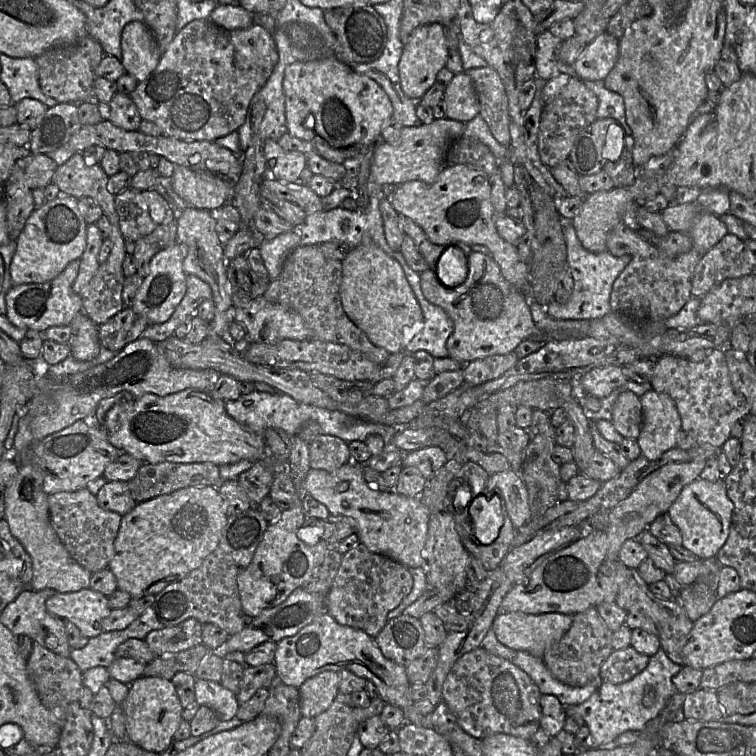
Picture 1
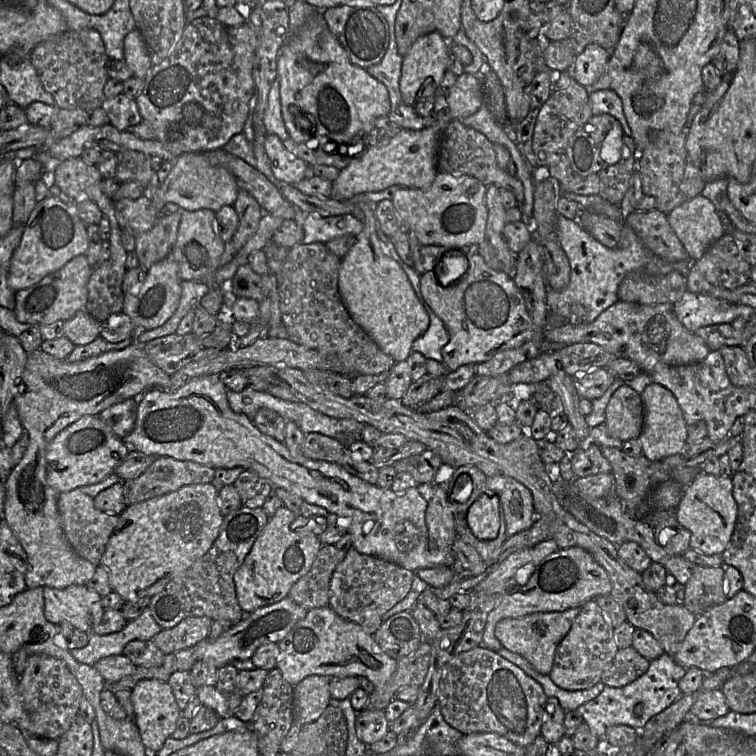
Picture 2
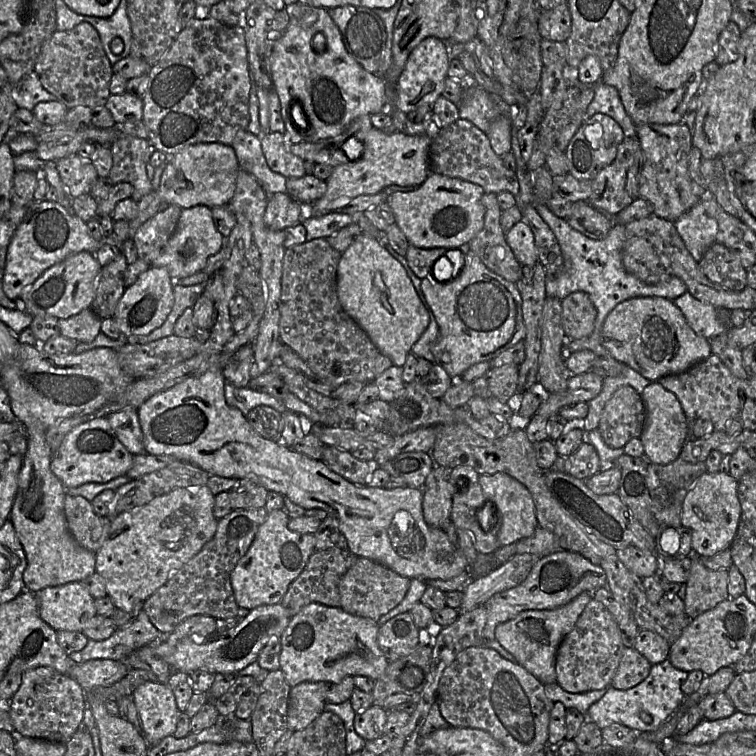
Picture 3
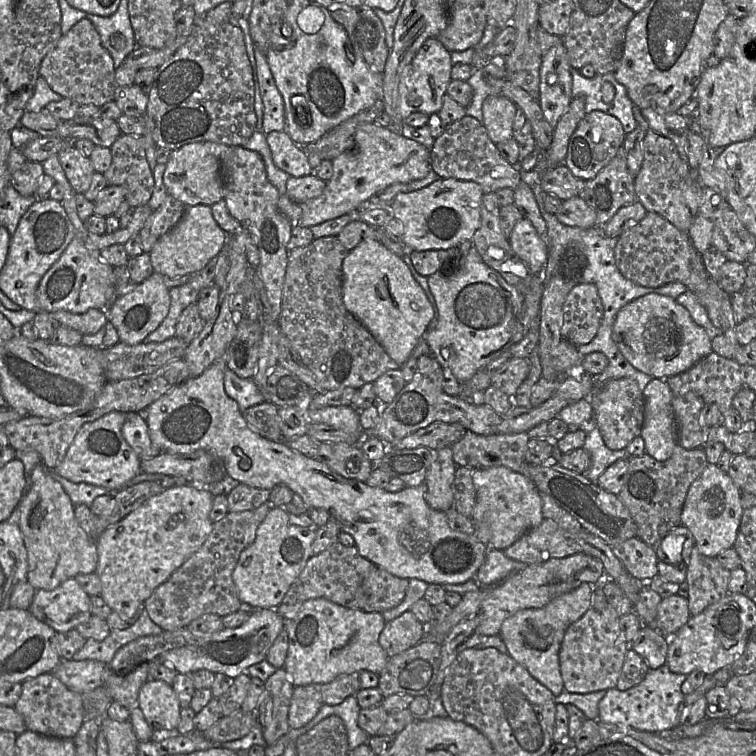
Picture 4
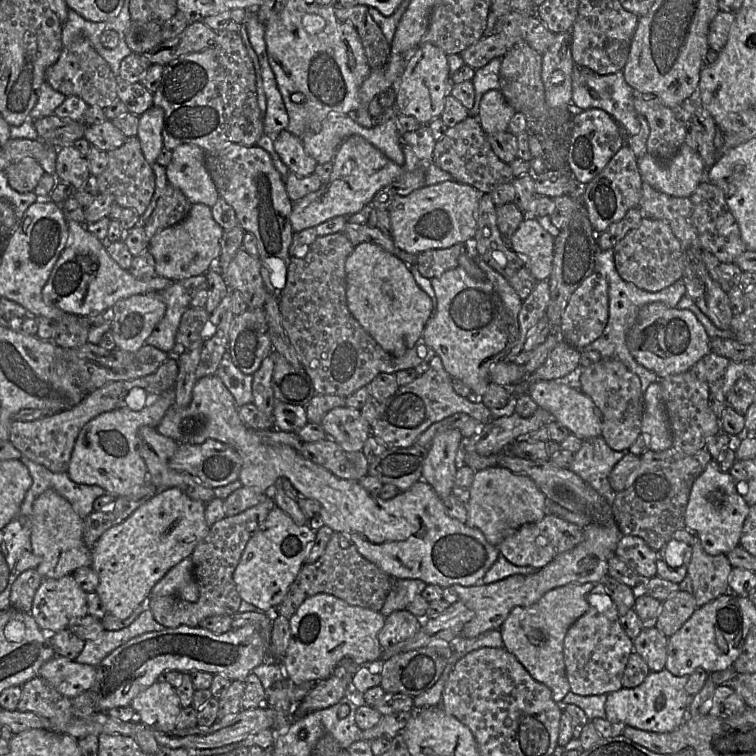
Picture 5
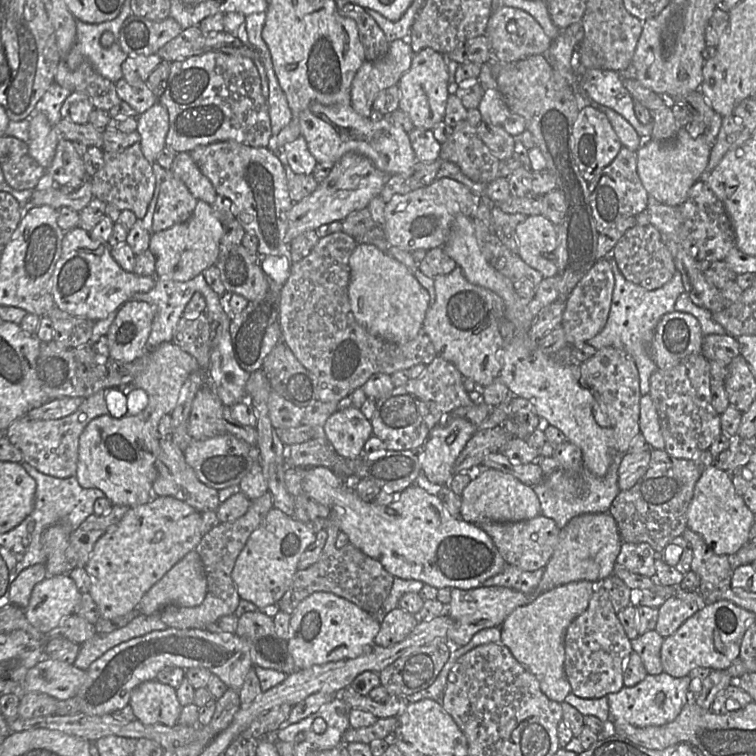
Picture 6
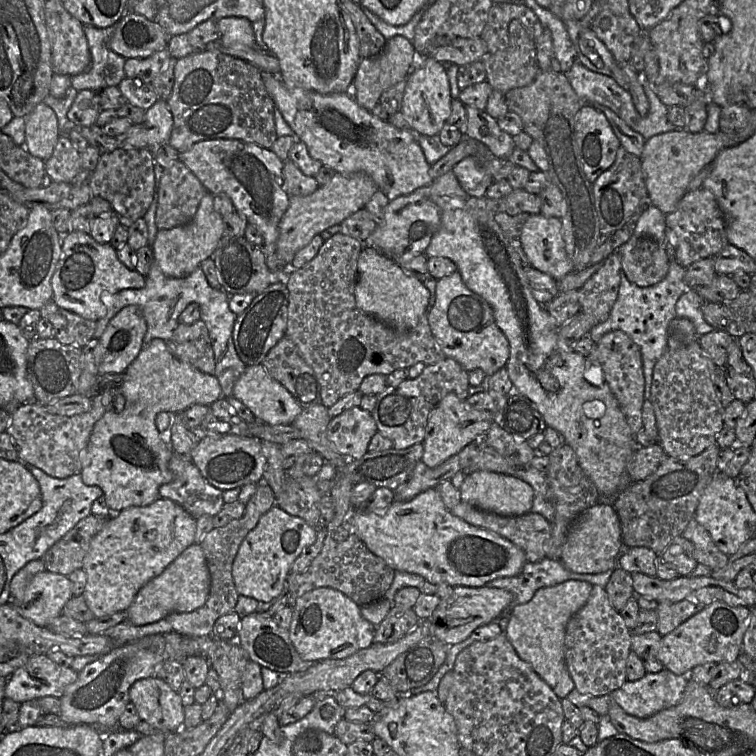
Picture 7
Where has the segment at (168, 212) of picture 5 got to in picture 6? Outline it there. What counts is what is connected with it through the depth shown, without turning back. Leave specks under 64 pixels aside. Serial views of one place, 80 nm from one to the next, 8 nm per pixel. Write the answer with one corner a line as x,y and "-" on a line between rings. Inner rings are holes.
171,169
167,170
153,213
152,233
187,221
197,201
183,181

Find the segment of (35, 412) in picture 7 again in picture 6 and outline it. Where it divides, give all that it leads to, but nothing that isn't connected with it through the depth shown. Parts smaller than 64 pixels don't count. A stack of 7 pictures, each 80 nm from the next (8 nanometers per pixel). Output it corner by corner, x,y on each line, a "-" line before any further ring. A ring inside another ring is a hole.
133,383
102,389
85,398
79,408
72,414
49,420
32,420
27,415
15,420
6,430
9,441
18,448
23,460
39,472
55,478
75,476
78,461
79,438
91,420
109,413
106,397
111,392
123,393
125,396
135,389

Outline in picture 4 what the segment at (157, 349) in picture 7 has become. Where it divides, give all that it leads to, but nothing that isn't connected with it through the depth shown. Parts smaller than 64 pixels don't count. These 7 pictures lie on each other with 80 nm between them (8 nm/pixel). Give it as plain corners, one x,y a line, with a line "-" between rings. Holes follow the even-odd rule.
112,411
84,424
67,450
64,460
52,471
73,483
89,483
118,491
141,472
141,459
122,436
127,413

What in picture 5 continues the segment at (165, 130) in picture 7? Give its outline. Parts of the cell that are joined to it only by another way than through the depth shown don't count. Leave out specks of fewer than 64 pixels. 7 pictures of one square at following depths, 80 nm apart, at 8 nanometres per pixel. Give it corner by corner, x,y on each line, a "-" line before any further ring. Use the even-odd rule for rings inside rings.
154,105
139,116
136,136
140,141
142,153
150,165
157,163
157,157
164,148
162,138
163,122
163,109

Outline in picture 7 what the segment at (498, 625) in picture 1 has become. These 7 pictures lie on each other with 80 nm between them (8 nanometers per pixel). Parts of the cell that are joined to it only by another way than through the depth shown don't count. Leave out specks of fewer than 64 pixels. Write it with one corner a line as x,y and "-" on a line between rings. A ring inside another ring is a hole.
568,580
555,586
543,587
529,602
515,606
509,614
505,636
518,656
531,665
560,699
567,698
575,689
565,661
567,624
586,604
592,588
592,584
581,580

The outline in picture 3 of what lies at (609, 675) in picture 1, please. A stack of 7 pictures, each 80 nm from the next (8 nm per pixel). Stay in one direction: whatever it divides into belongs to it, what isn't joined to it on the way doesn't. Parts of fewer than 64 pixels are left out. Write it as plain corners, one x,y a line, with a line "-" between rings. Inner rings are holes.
625,647
610,687
627,690
638,685
649,675
651,666
636,649

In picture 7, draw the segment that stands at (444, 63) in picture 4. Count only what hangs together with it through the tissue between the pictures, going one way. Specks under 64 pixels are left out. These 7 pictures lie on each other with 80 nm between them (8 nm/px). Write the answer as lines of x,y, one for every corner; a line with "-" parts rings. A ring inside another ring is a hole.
419,56
406,78
401,111
415,135
438,135
451,114
451,90
446,64
430,56

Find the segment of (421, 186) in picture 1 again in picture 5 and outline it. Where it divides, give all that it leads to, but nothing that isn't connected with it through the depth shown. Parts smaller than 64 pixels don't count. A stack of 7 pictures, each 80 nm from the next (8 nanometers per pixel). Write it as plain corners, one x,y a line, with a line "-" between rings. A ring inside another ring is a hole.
448,180
424,186
406,196
395,197
387,209
393,243
403,251
416,255
458,243
471,244
476,233
477,211
482,194
469,184

